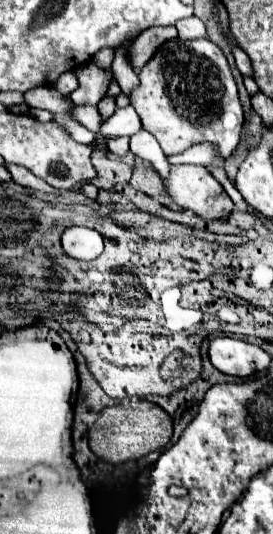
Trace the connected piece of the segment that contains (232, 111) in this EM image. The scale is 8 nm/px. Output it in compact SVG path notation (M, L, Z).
M208 39L164 43L142 67L140 85L130 95L142 127L160 143L164 155L176 155L198 143L212 143L218 157L228 159L240 141L244 123L238 89L228 61L218 45Z

